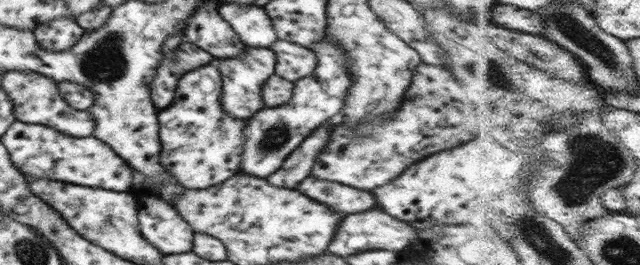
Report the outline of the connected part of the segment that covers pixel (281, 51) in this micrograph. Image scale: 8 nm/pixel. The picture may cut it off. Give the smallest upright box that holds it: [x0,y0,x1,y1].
[270,39,317,82]

